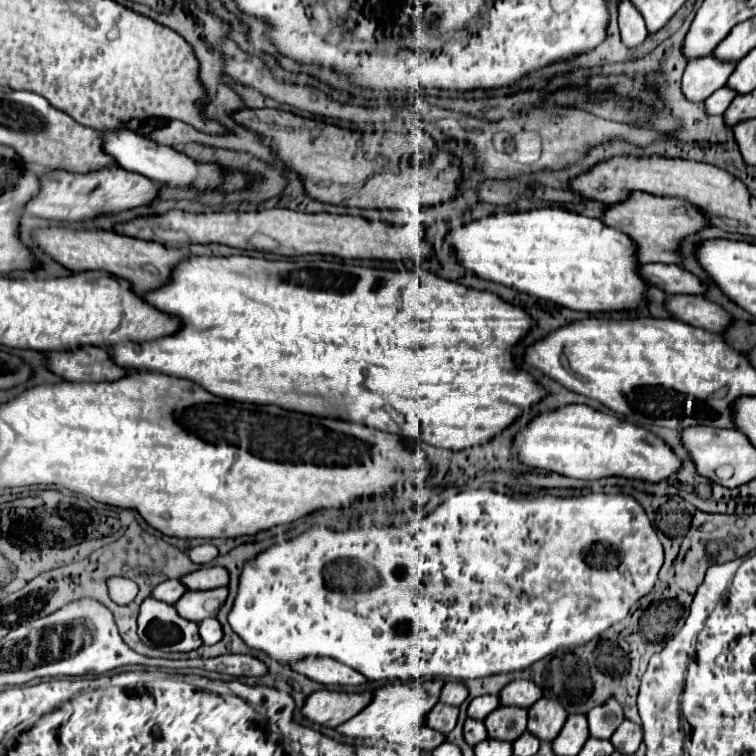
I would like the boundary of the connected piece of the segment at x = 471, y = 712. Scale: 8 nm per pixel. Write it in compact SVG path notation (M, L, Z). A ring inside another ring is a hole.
M478 696L470 702L468 706L468 718L474 720L484 720L492 710L496 710L500 706L498 696Z

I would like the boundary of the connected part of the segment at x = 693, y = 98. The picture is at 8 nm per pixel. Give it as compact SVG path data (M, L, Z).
M712 54L688 62L682 76L682 94L690 102L704 102L714 90L722 88L732 74L732 62L718 62Z

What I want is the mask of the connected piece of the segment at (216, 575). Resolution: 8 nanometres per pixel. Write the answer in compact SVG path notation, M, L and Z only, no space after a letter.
M220 566L200 568L180 578L180 582L186 586L186 590L212 590L212 588L220 588L228 584L228 572Z

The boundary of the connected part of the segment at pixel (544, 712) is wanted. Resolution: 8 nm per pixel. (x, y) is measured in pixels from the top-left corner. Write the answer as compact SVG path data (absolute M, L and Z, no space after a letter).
M540 698L532 708L528 708L528 732L540 742L552 742L566 722L566 710L560 702Z

